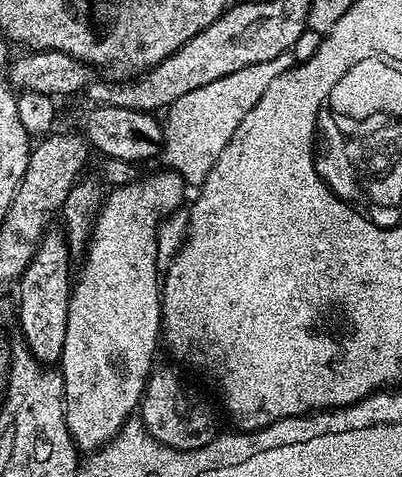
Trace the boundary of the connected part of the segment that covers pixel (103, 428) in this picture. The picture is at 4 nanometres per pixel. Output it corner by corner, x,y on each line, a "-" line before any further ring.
160,168
160,171
157,172
157,174
148,174
146,173
143,176
140,176
138,179
136,179
135,182
132,183
126,183
124,186
117,186
115,188
109,189
107,191
106,197
103,202
100,203
100,213
96,215
96,223
92,226
92,237
88,240
88,248
86,253
83,255
82,261
84,261
84,267
80,270
80,275
78,275
74,278
74,281
72,283
72,294
68,298
68,319
66,320
66,344
62,348
62,356
60,357
59,363
58,363
58,369
60,371
60,375
62,376
62,380
64,381
64,415
66,416
66,428
70,432
70,436
73,440
75,440
77,447
81,451
84,452
91,452
94,450
99,450
101,446
104,446
105,443
109,442
111,438
119,434
120,429
123,428
124,423
128,421
128,419
133,415
133,412
139,407
141,398
144,397
144,385
148,383
148,376
152,373
154,369
154,363
152,363
152,357
156,354
156,342
157,346
158,343
161,341
162,338
162,323
160,321
160,296
162,293
162,282
161,279
158,277
158,270
156,274
156,266
158,266
158,259
156,255
156,234
157,230
160,227
160,224
162,221
164,221
165,218
167,218
169,215
172,215
174,213
177,213
181,209
180,201
184,198
184,190
186,191
186,183
177,172
177,170
173,170
171,168

